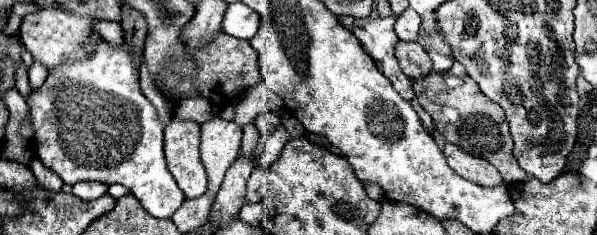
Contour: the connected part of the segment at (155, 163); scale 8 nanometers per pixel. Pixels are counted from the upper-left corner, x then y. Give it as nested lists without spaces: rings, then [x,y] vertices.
[[[99,37],[99,39],[89,39],[89,41],[83,41],[81,43],[83,51],[85,51],[85,57],[83,59],[65,59],[61,61],[53,71],[49,71],[45,83],[31,91],[29,97],[27,97],[27,105],[29,105],[29,119],[31,119],[31,129],[33,129],[33,143],[35,143],[35,153],[39,157],[39,161],[51,169],[53,173],[57,173],[63,183],[69,183],[69,185],[75,185],[79,181],[101,181],[105,185],[113,185],[113,183],[121,183],[125,185],[137,199],[139,203],[145,207],[145,211],[153,217],[171,217],[173,211],[177,211],[177,207],[183,203],[185,195],[183,191],[177,187],[173,175],[169,173],[167,165],[165,165],[165,157],[163,157],[163,123],[157,115],[157,109],[153,107],[153,103],[143,95],[141,87],[139,87],[139,71],[135,67],[135,53],[133,53],[133,43],[129,43],[125,37],[123,37],[123,43],[121,45],[115,45],[111,41],[107,41],[105,37]]]

